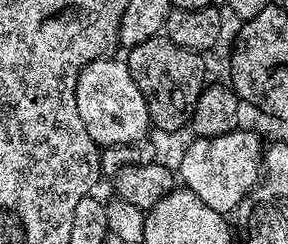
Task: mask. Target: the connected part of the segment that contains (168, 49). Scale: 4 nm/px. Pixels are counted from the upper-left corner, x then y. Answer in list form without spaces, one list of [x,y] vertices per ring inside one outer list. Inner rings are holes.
[[[163,33],[149,37],[149,41],[141,41],[141,45],[133,45],[126,54],[127,68],[133,81],[137,81],[137,89],[141,89],[141,97],[145,97],[152,124],[163,131],[179,131],[182,127],[184,130],[190,124],[191,114],[205,86],[204,56],[177,45]]]

